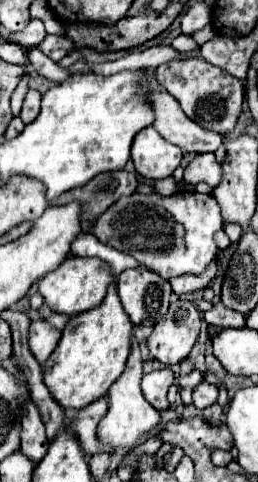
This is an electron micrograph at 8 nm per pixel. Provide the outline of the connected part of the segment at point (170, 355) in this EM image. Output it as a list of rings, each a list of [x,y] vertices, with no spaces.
[[[182,298],[172,300],[170,310],[156,322],[148,338],[150,356],[166,366],[178,364],[190,354],[194,342],[198,340],[200,324],[200,312],[194,302]]]

